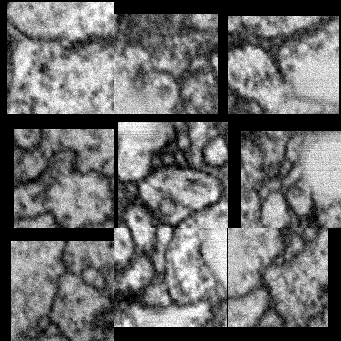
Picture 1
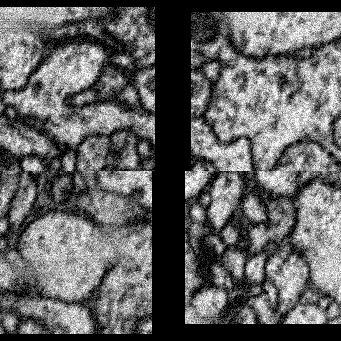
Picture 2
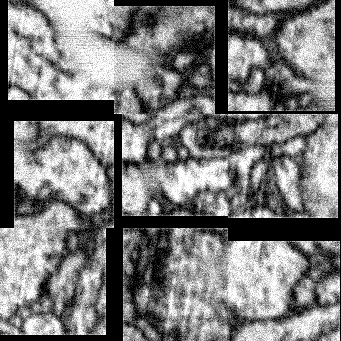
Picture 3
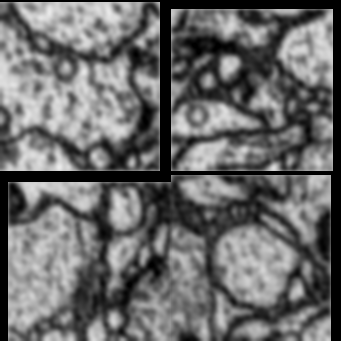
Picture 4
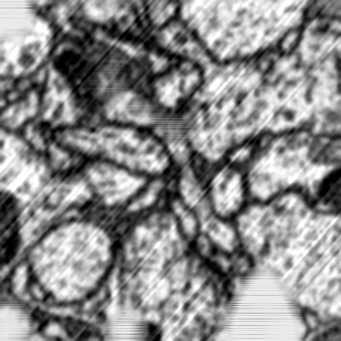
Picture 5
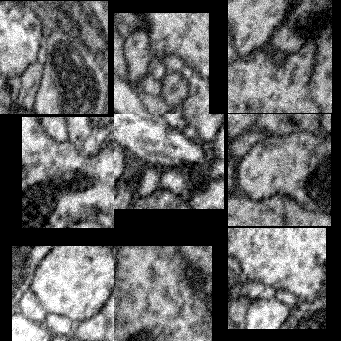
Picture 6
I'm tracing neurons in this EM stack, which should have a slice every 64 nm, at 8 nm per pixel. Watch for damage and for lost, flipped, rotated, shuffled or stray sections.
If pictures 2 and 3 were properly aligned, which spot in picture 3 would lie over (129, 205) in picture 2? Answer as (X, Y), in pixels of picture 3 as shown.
(200, 201)

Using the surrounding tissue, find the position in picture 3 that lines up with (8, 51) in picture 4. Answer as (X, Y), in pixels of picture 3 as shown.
(27, 35)

